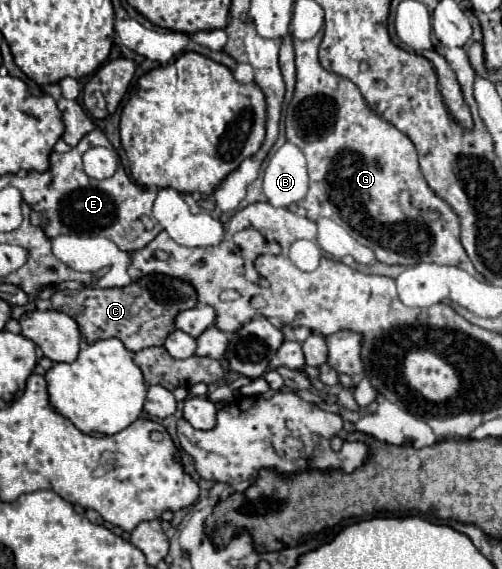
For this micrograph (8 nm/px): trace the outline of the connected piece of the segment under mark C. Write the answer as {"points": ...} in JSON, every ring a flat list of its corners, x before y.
{"points":[[145,275,139,281,133,281,131,285,121,287,121,289,75,289,75,291,63,289,63,291,55,291,55,295,51,297,51,305,55,311,67,313,69,317,73,317,77,321,85,343,95,343,99,339,117,337,125,345,127,351,135,353,135,351,141,351,147,347,163,345,167,335,171,331,175,331,177,313,197,307,197,293,195,293,193,285,183,279,175,279,169,275]]}

